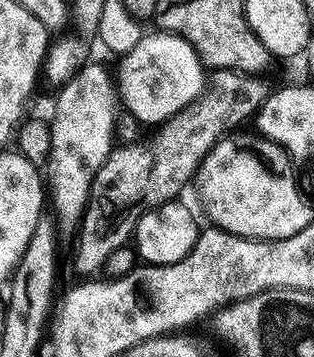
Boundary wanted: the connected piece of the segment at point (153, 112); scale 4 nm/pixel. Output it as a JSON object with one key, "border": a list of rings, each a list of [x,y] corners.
{"border":[[[166,31],[148,32],[133,47],[133,51],[122,54],[117,69],[117,79],[121,84],[121,101],[139,121],[159,127],[163,122],[193,103],[205,92],[205,66],[199,60],[199,53],[192,45],[176,33]]]}

